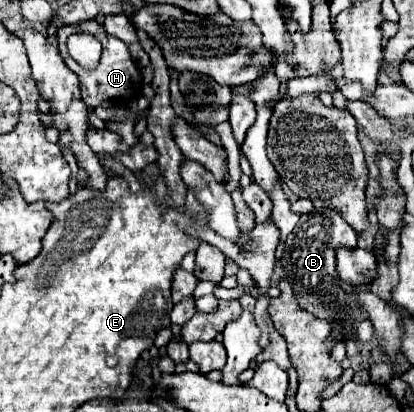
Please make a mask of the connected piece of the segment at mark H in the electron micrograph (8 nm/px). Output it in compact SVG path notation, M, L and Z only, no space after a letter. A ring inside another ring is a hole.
M95 19L93 21L83 21L79 25L63 25L59 31L57 31L57 39L59 39L59 51L61 51L61 57L65 59L67 67L79 77L79 87L81 87L81 97L83 101L87 103L87 107L95 109L99 103L103 101L111 101L111 99L133 99L135 95L139 95L139 89L141 89L141 73L137 69L137 65L133 63L131 55L129 55L129 49L123 41L115 39L113 35L107 35L103 25L97 23ZM73 31L89 31L91 35L95 35L101 45L103 45L103 53L101 53L101 59L99 59L99 65L95 69L83 69L77 65L77 61L71 59L71 55L67 53L67 37L73 33Z

